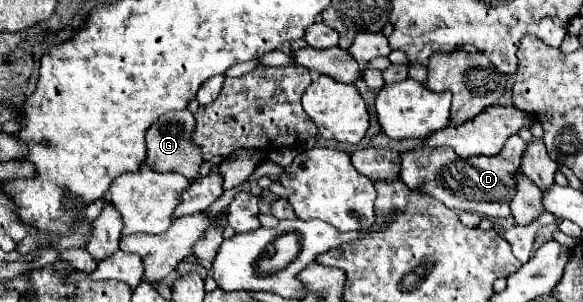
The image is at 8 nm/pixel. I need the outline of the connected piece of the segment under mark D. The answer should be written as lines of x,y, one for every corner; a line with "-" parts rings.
519,135
509,137
503,151
493,157
475,155
469,159
461,159
453,149
419,147
401,153
401,179
409,189
419,189
421,193
435,197
437,201
443,201
443,205
447,205
449,209
469,211
489,219
501,219
511,215
509,203
515,195
513,173
521,165
523,149
525,141

